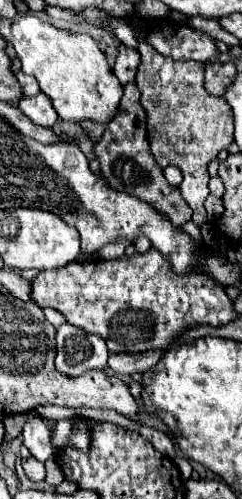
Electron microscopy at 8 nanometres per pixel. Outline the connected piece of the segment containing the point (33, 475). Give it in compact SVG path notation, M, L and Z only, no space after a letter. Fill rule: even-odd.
M28 457L22 461L22 467L24 467L24 473L32 479L32 481L42 481L46 471L44 471L44 465L40 461L36 461L34 457Z

